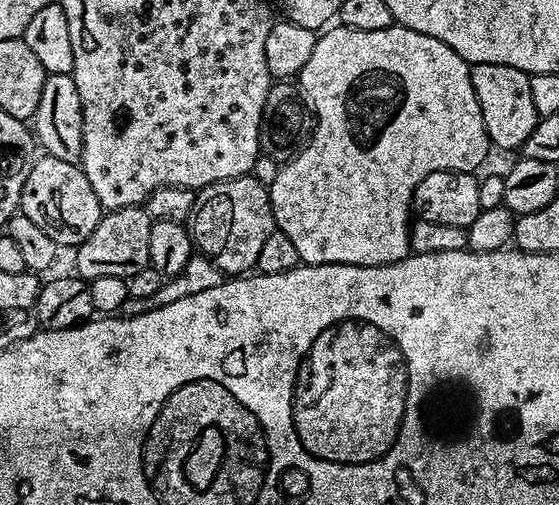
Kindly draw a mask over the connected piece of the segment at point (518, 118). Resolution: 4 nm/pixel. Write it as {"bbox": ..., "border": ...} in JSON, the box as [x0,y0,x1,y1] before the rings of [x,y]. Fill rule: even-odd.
{"bbox":[470,64,541,151],"border":[[[475,64],[470,69],[470,84],[474,84],[474,96],[482,108],[489,143],[495,149],[519,151],[541,119],[530,93],[530,76],[506,64]]]}

